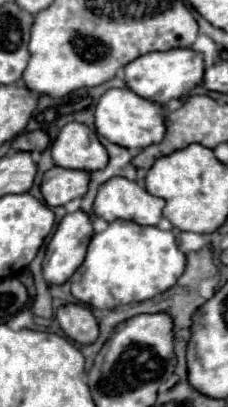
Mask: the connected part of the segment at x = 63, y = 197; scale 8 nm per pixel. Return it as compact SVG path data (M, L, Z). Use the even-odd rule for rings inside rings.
M54 166L42 176L40 192L48 206L64 206L72 198L82 198L86 194L88 182L90 182L88 172L74 172Z

